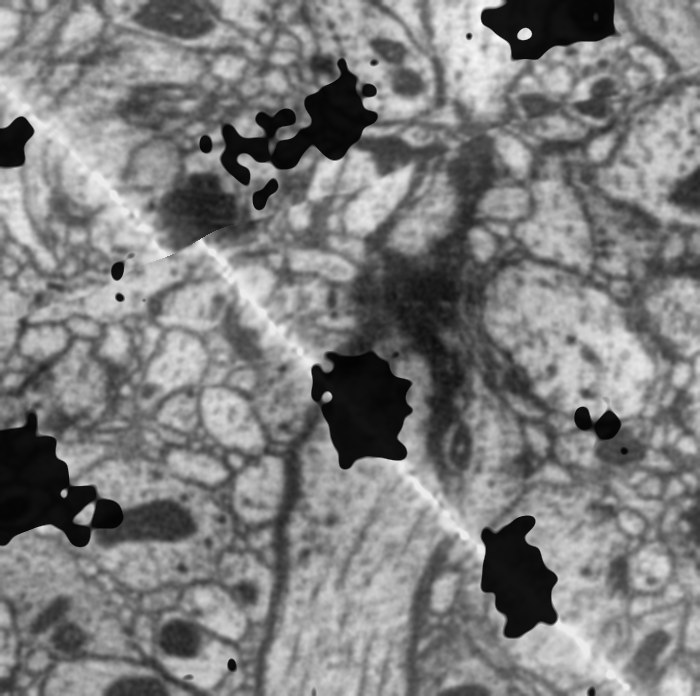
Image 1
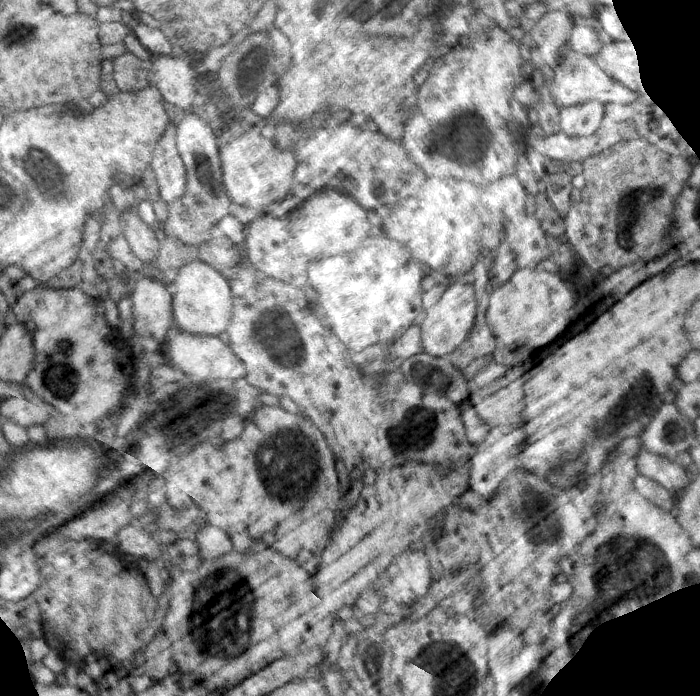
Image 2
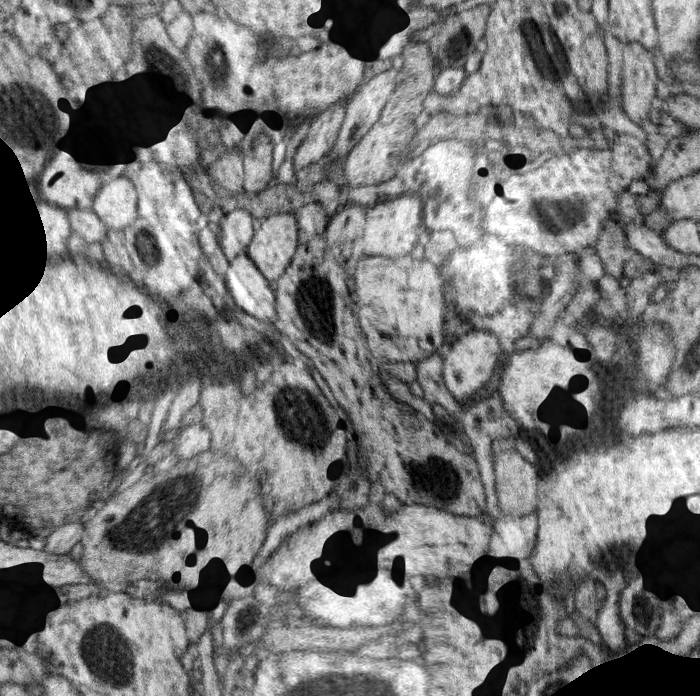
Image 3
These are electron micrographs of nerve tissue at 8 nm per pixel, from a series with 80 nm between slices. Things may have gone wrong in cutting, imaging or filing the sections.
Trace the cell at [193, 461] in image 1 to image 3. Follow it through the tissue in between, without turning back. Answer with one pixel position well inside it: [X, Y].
[236, 231]

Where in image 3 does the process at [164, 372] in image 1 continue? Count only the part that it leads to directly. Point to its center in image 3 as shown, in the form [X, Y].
[381, 153]

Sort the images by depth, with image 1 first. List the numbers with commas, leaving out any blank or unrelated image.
1, 3, 2

